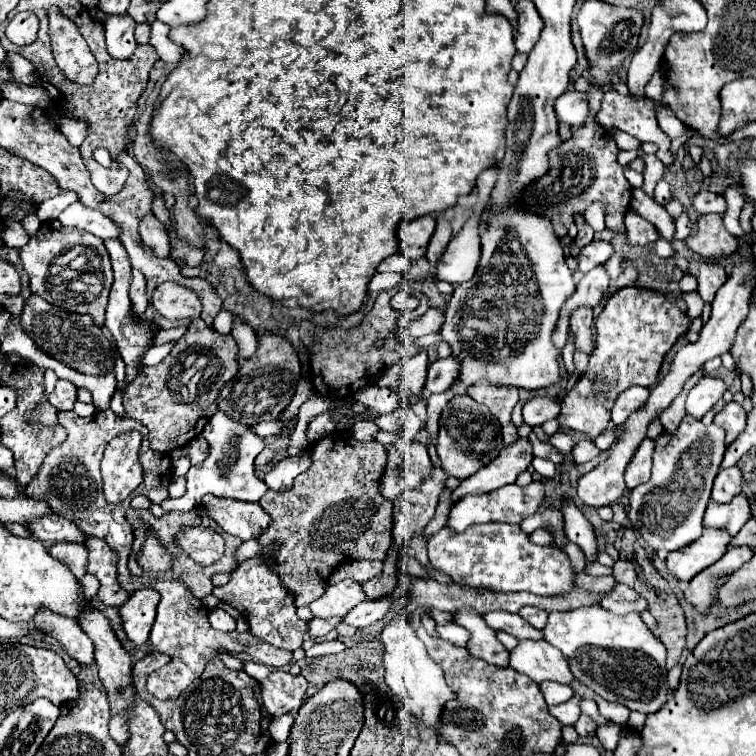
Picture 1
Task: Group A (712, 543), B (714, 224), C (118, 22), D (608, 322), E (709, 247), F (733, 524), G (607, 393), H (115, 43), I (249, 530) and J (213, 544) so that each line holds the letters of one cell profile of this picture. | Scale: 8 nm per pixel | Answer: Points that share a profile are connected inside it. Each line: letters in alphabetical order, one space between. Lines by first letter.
A
B E
C H
D G
F
I
J

